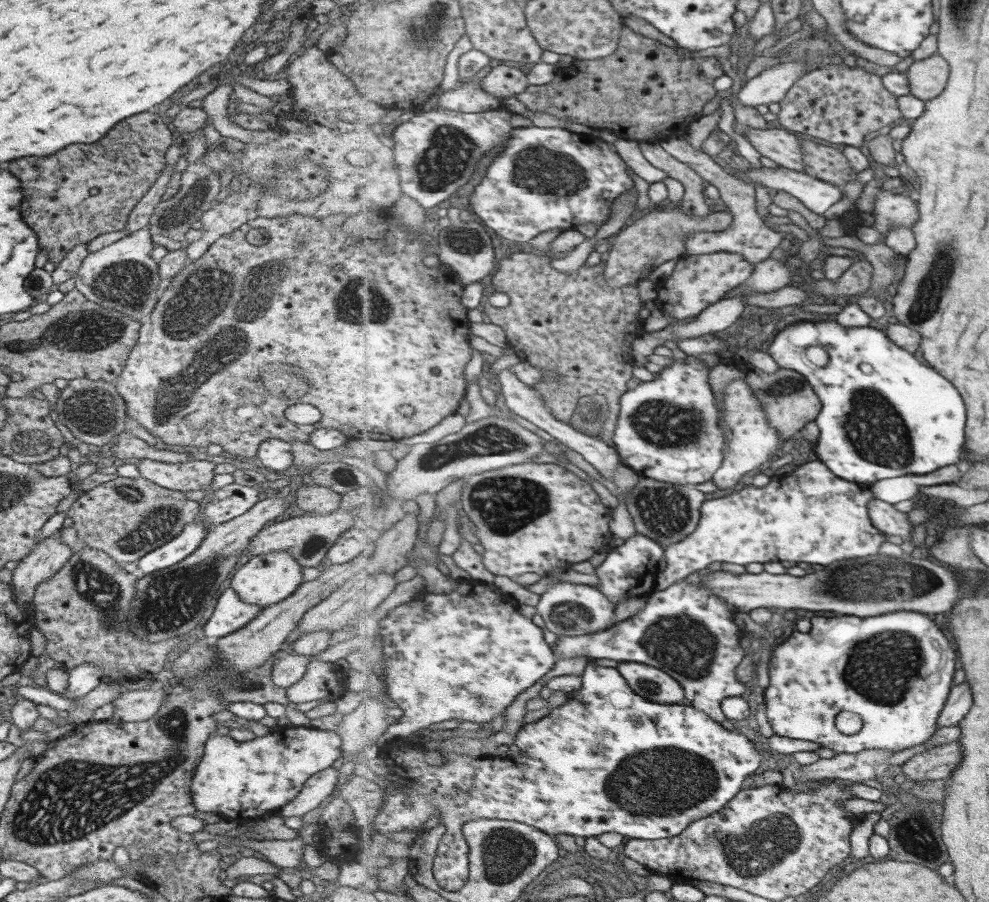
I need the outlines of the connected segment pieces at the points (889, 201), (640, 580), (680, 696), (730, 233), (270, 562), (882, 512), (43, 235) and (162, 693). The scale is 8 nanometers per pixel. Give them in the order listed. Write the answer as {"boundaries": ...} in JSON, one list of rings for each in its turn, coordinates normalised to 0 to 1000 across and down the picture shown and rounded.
{"boundaries":[[[[905,212],[886,215],[885,231],[881,236],[886,242],[883,251],[872,251],[869,264],[877,271],[886,271],[894,267],[898,257],[906,249],[922,252],[931,243],[930,226],[916,215],[907,215]]],[[[644,592],[635,596],[633,603],[623,606],[611,624],[604,630],[603,637],[607,641],[607,653],[617,662],[619,670],[627,670],[641,662],[660,659],[668,632],[665,630],[674,616],[674,610],[660,595]]],[[[645,734],[627,735],[624,741],[636,755],[637,761],[655,776],[667,780],[686,780],[695,774],[692,759],[667,741]]],[[[678,150],[674,156],[667,157],[667,160],[674,169],[684,173],[686,177],[690,177],[692,182],[698,182],[698,186],[702,186],[710,197],[714,197],[719,204],[723,205],[730,215],[730,223],[736,227],[739,232],[738,235],[743,241],[741,249],[728,259],[709,259],[708,257],[699,259],[699,263],[695,266],[698,284],[730,278],[744,279],[751,282],[758,290],[762,290],[762,294],[766,294],[768,290],[781,286],[785,275],[795,274],[797,263],[789,256],[782,255],[768,239],[768,235],[766,235],[766,213],[764,213],[763,205],[736,193],[718,171],[706,167],[706,164],[702,164],[694,153]]],[[[278,610],[259,615],[239,632],[233,643],[233,652],[236,652],[241,657],[241,663],[249,670],[265,673],[265,675],[275,673],[297,659],[297,655],[307,645],[305,631],[306,629],[292,612]]],[[[884,553],[879,559],[879,569],[883,573],[883,580],[887,582],[893,591],[914,595],[917,600],[922,592],[922,579],[918,574],[918,569],[906,565],[904,559]]],[[[152,122],[134,126],[119,135],[97,159],[87,162],[72,161],[55,173],[42,173],[42,177],[12,177],[8,182],[8,190],[20,198],[24,215],[24,222],[21,222],[21,241],[36,258],[39,277],[47,277],[49,290],[59,296],[77,271],[90,269],[107,257],[124,255],[131,234],[163,195],[168,182],[168,169],[174,161],[174,146],[171,144],[170,134]]],[[[156,762],[122,767],[112,778],[115,780],[114,799],[142,800],[154,796],[170,774],[171,762]]]]}

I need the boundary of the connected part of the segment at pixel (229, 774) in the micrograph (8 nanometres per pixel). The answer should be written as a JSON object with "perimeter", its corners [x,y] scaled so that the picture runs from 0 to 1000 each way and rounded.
{"perimeter":[[[315,805],[278,806],[270,816],[253,823],[241,823],[216,812],[208,820],[206,837],[192,868],[196,896],[216,900],[228,910],[241,914],[280,902],[301,882],[315,858],[335,850],[345,839],[346,825],[339,809]]]}

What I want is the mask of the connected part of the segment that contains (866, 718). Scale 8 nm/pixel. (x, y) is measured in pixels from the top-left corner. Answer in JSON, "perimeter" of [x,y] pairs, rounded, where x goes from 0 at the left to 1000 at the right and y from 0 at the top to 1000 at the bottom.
{"perimeter":[[[904,678],[882,685],[825,683],[821,687],[821,701],[805,701],[785,718],[785,729],[780,731],[781,761],[774,765],[774,774],[777,798],[784,814],[827,824],[830,828],[845,831],[848,837],[881,830],[913,833],[934,825],[948,812],[952,788],[965,763],[969,723],[942,683],[932,678]]]}

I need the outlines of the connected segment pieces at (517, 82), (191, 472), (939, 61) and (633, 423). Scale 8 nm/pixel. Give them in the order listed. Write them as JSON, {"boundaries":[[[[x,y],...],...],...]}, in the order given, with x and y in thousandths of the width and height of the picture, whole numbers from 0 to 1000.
{"boundaries":[[[[515,71],[504,72],[485,92],[491,102],[508,109],[522,108],[532,102],[537,94],[534,81]]],[[[144,509],[139,516],[143,529],[175,544],[209,543],[217,529],[217,514],[209,510],[182,512],[178,514]]],[[[946,59],[937,65],[925,68],[917,82],[923,104],[938,113],[948,109],[957,100],[963,75],[952,60]]],[[[702,394],[683,400],[663,421],[645,427],[628,441],[628,461],[621,493],[628,502],[631,514],[649,528],[674,535],[704,539],[723,532],[725,523],[733,513],[733,477],[729,473],[727,448],[718,426],[720,408]]]]}

